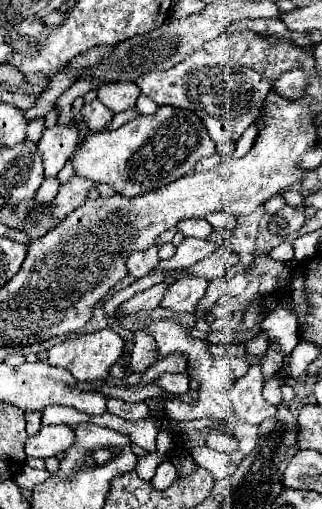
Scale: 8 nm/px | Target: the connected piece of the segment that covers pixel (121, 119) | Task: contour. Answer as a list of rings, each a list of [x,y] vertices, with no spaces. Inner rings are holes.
[[[136,108],[115,114],[106,130],[115,130],[123,124],[135,119],[138,115],[139,112]]]

